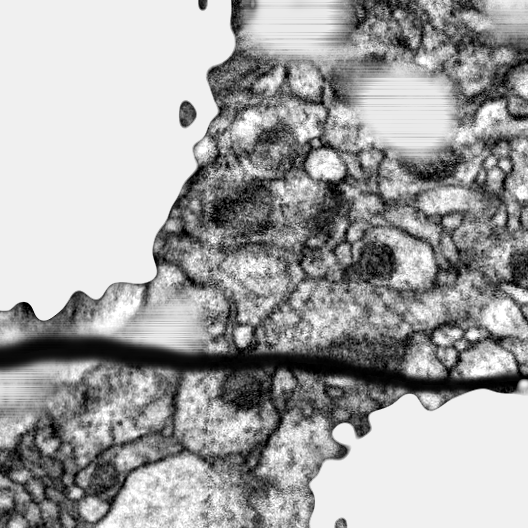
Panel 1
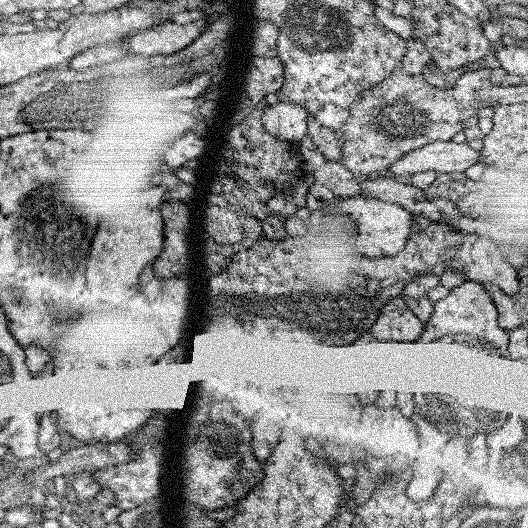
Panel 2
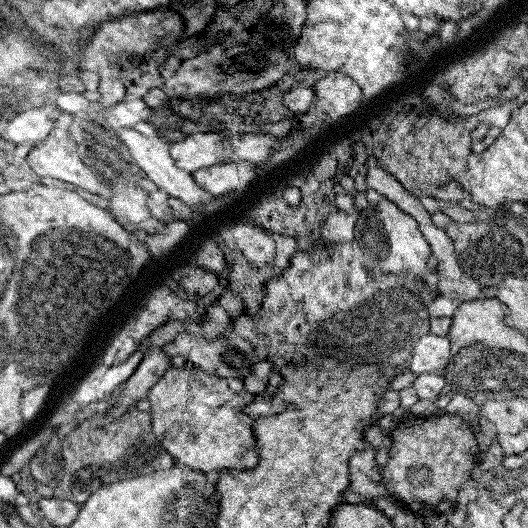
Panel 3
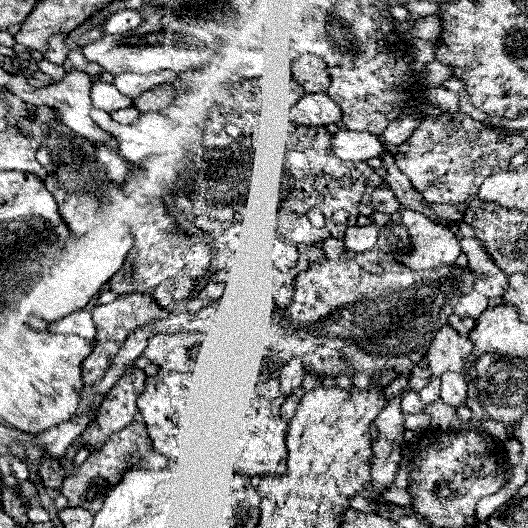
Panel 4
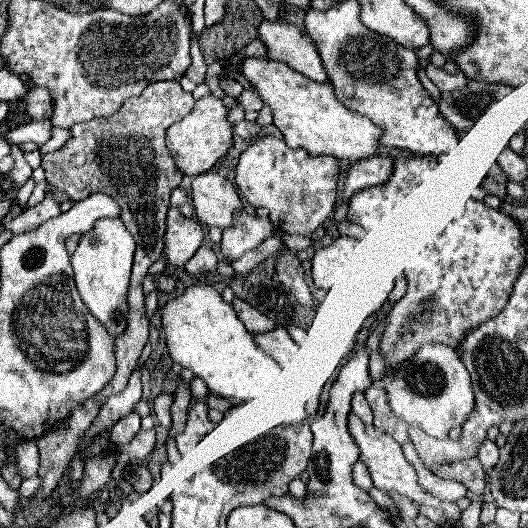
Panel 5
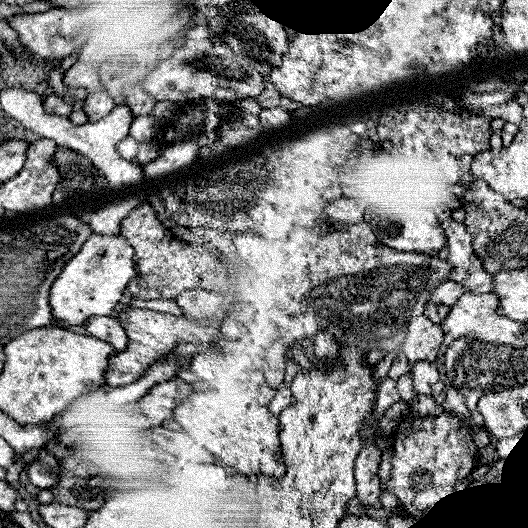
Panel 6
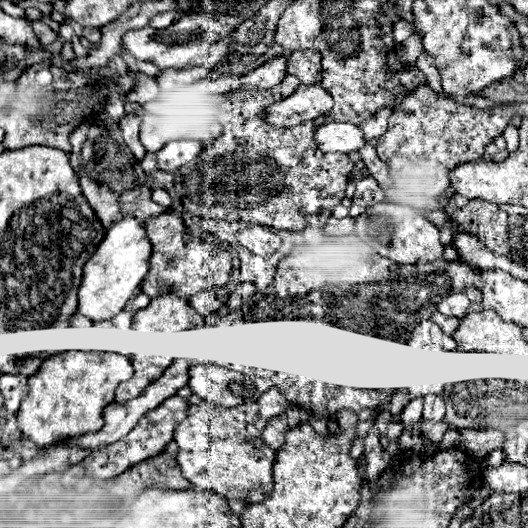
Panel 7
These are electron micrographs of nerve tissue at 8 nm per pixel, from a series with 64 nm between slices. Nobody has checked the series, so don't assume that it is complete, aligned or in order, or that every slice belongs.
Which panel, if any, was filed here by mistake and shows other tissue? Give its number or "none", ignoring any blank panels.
5

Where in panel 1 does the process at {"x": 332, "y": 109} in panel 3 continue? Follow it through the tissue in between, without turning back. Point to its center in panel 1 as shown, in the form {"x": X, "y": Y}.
{"x": 305, "y": 80}

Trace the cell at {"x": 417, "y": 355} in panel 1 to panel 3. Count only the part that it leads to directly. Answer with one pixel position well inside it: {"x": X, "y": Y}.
{"x": 431, "y": 355}

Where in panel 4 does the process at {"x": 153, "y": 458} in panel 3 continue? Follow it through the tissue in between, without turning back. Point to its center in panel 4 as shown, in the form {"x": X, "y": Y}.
{"x": 91, "y": 486}

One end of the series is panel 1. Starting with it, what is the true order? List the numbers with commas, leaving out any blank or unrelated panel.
1, 2, 7, 4, 6, 3

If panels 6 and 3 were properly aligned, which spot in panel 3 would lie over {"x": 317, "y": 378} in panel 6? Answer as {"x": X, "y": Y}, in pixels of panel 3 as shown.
{"x": 306, "y": 392}

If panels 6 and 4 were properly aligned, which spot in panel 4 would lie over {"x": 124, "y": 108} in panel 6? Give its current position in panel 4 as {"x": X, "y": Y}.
{"x": 82, "y": 76}

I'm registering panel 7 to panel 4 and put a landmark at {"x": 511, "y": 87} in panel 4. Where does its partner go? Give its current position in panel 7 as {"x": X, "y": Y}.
{"x": 475, "y": 65}

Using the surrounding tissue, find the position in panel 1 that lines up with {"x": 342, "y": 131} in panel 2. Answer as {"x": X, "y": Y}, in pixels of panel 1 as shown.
{"x": 379, "y": 169}

